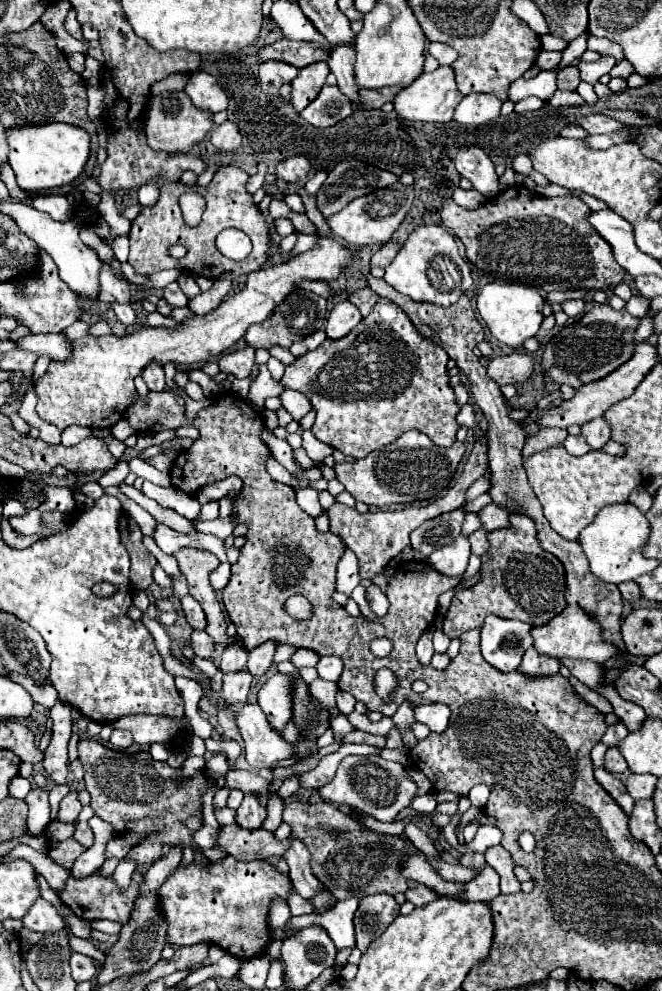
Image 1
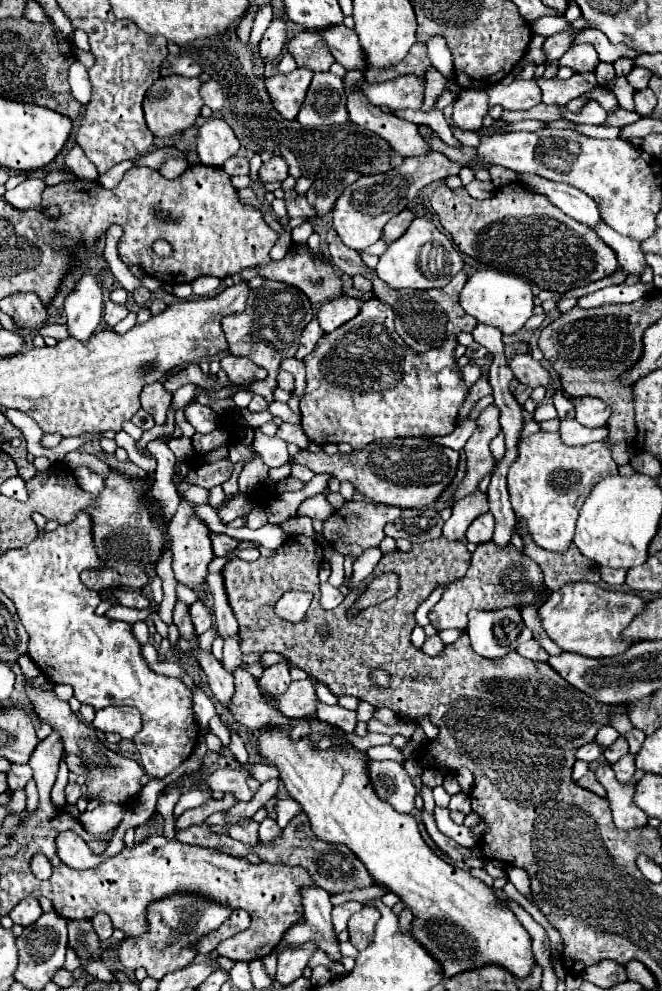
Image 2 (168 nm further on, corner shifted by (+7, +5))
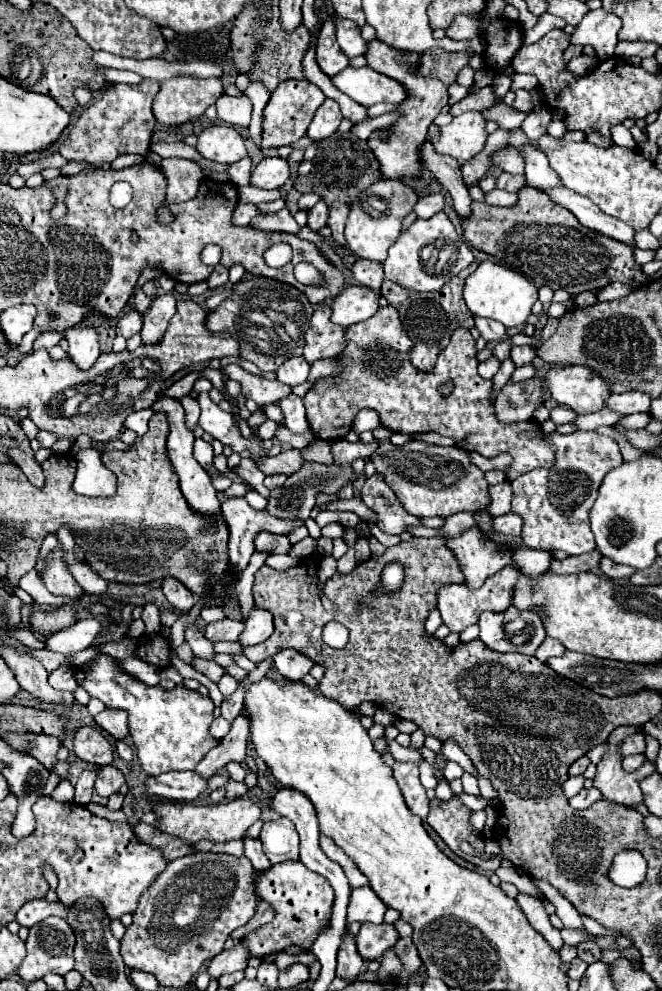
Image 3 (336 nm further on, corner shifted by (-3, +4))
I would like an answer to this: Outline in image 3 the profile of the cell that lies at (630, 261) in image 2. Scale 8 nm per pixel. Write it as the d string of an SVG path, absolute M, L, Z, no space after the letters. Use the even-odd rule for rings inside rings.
M554 187L554 189L538 189L542 193L546 193L550 197L552 203L566 207L568 211L572 211L576 215L576 219L588 227L594 229L598 233L604 233L616 241L622 241L630 247L634 245L634 229L630 229L630 225L618 221L616 217L610 217L606 213L602 213L590 199L582 197L580 193L568 189L568 187Z

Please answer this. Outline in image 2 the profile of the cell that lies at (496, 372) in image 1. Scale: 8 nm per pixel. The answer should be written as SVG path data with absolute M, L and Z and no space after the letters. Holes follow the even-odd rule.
M514 354L508 360L508 366L514 372L514 378L518 378L522 384L526 384L530 388L550 384L550 374L530 354Z

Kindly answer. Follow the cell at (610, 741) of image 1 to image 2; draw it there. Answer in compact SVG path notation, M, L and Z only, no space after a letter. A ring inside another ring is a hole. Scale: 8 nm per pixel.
M590 742L590 744L582 746L576 754L578 754L578 760L594 762L594 760L600 760L602 758L602 752L604 752L604 746L600 746L598 742Z

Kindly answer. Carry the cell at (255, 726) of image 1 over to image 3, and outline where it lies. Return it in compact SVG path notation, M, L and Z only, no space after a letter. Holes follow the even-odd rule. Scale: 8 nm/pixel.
M186 625L186 641L188 641L188 645L192 647L192 651L194 651L196 657L204 657L204 659L212 659L212 657L214 657L214 651L212 651L214 643L208 641L208 639L198 631L196 625Z

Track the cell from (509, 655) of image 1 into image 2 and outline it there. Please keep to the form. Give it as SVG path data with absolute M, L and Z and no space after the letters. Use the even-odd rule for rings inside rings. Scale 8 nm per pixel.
M516 608L476 612L468 614L468 636L472 650L484 658L504 658L514 652L522 642L532 638L532 632L524 626Z

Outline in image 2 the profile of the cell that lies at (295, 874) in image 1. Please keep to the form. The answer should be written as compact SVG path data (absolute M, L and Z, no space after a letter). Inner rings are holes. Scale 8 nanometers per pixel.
M318 886L302 888L302 908L304 908L304 926L292 926L284 934L284 942L302 944L304 940L316 940L318 948L324 950L332 960L340 960L342 954L336 946L336 934L330 922L330 894Z

